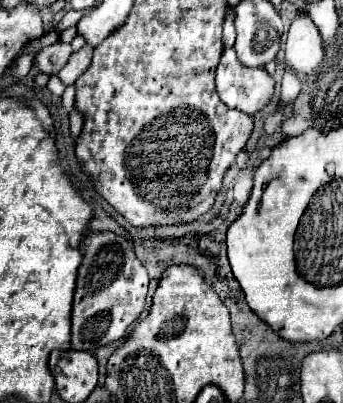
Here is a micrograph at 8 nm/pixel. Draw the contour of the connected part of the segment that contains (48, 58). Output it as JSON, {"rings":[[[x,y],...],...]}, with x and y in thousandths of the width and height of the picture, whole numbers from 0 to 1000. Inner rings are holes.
{"rings":[[[160,104],[155,114],[131,119],[125,129],[114,129],[102,139],[102,164],[131,184],[166,184],[195,159],[207,134],[213,134],[213,124],[201,109]]]}

